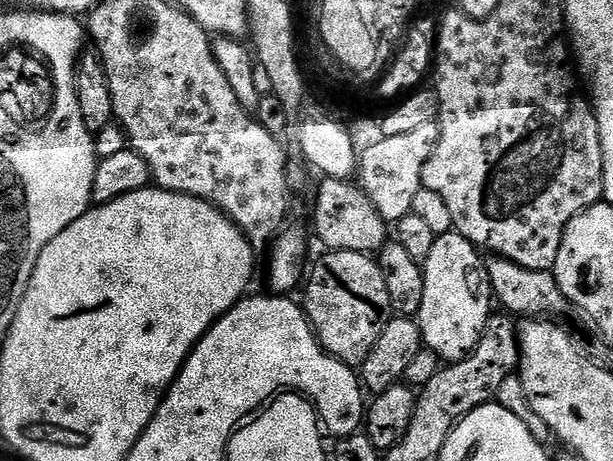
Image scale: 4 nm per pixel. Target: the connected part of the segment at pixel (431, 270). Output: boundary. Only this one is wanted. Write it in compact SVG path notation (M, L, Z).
M453 229L436 236L434 250L422 266L424 288L418 322L424 347L433 351L441 364L457 363L474 353L494 314L494 296L485 256L470 240Z

